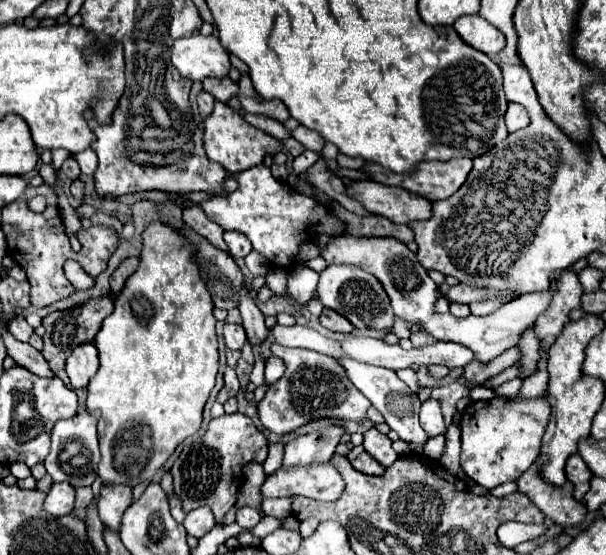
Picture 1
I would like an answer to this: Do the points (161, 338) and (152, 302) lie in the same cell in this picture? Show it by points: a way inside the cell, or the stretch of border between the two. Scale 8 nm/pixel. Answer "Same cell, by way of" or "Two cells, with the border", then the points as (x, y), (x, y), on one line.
Same cell, by way of (159, 319)

